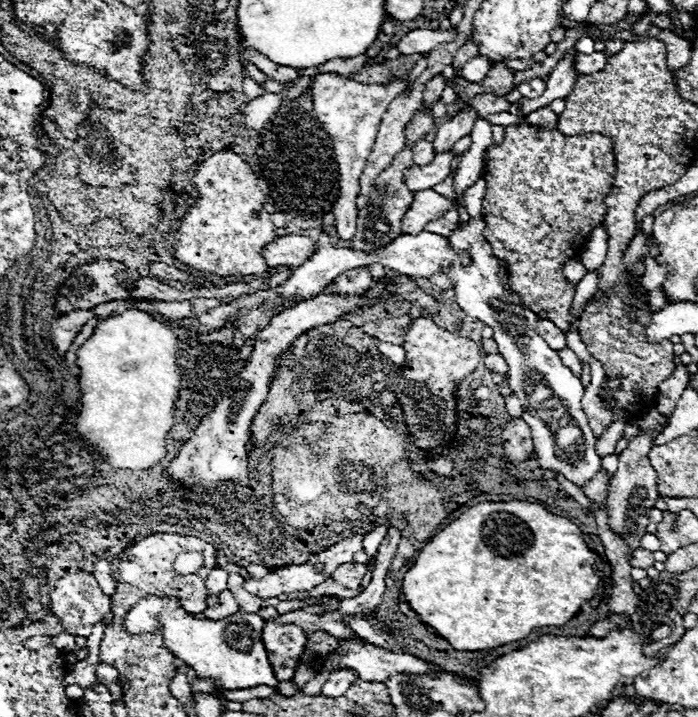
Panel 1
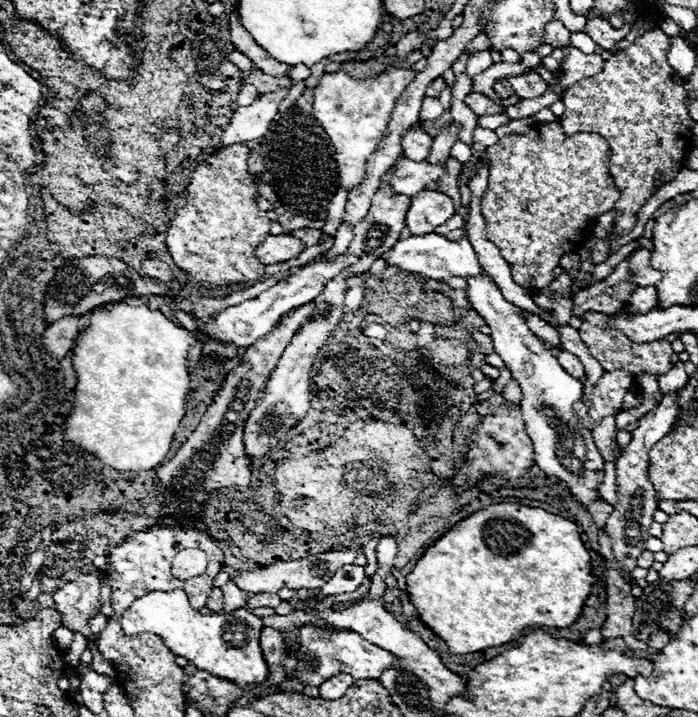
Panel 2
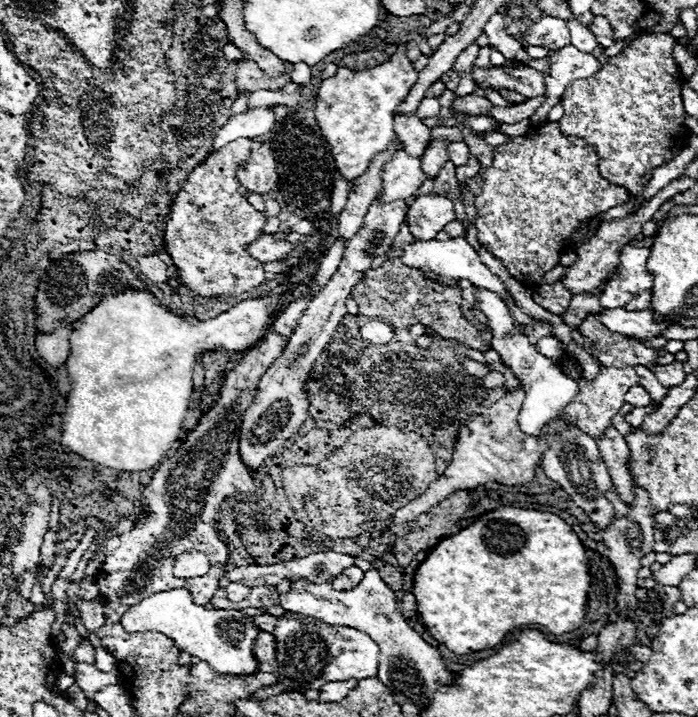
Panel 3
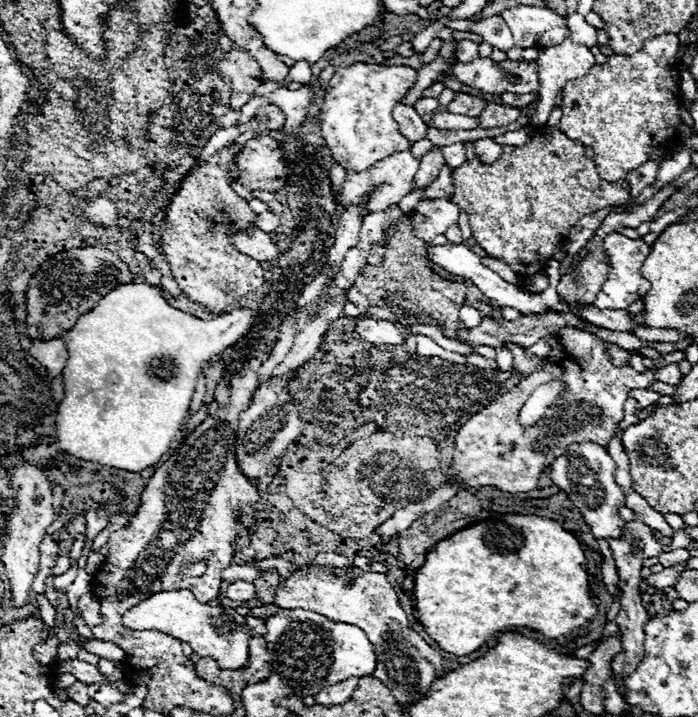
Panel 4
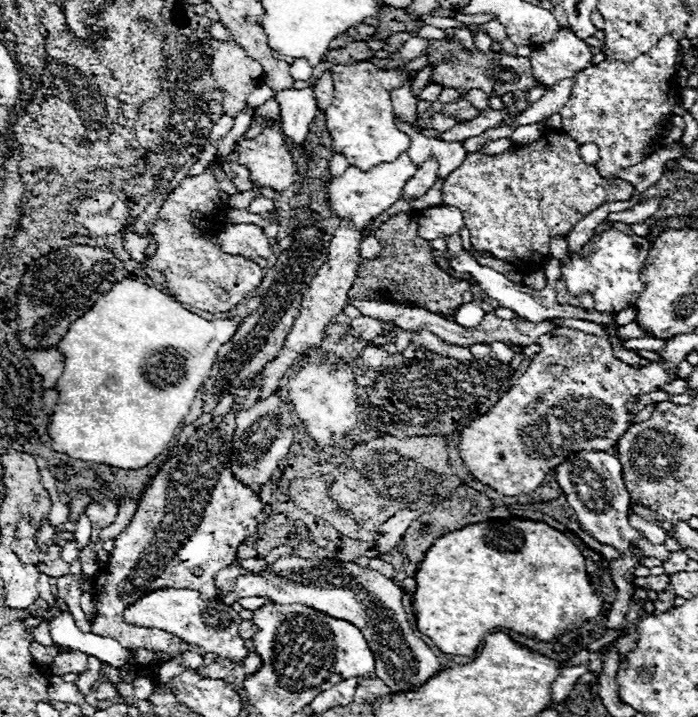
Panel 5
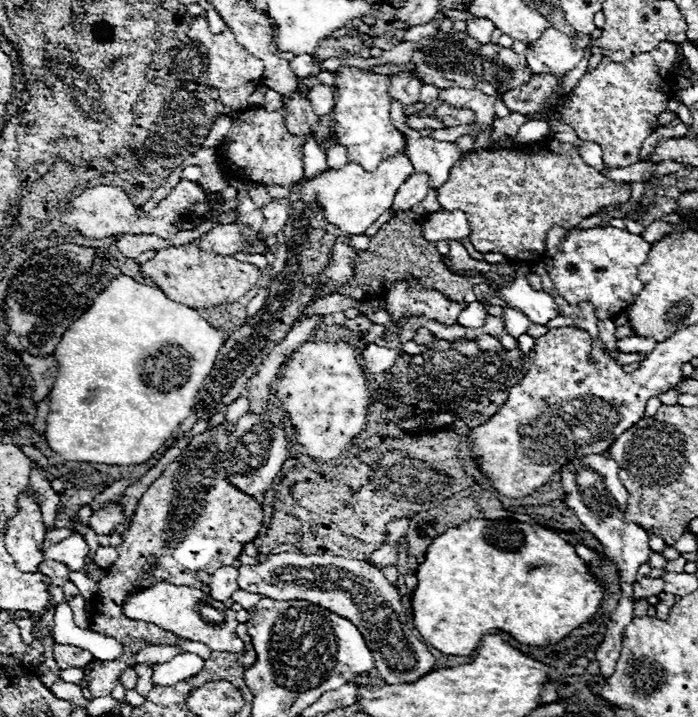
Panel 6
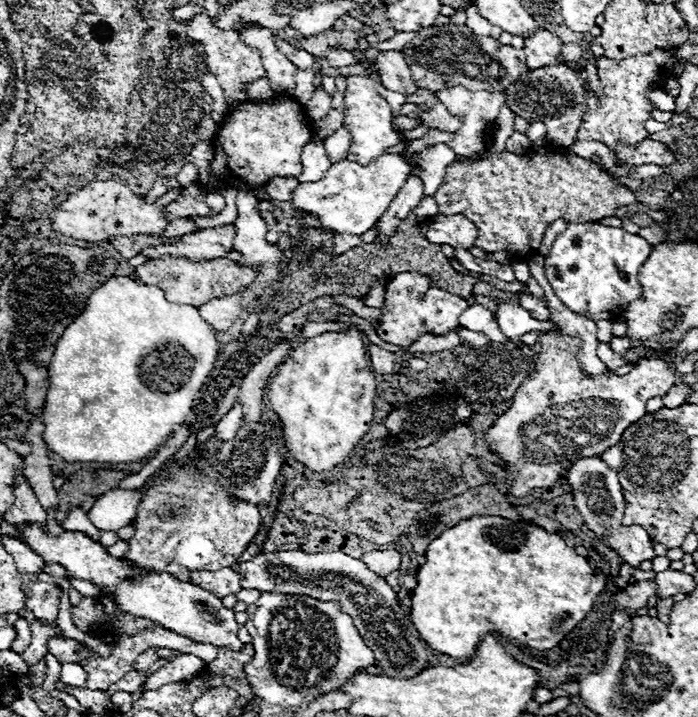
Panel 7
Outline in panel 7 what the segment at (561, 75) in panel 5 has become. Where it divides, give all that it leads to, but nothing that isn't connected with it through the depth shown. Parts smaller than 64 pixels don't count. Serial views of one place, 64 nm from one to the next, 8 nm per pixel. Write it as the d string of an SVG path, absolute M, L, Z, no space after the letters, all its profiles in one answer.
M538 30L532 38L524 40L524 56L526 56L526 66L530 70L534 68L544 68L544 66L564 66L568 64L562 54L562 40L548 32L548 30Z

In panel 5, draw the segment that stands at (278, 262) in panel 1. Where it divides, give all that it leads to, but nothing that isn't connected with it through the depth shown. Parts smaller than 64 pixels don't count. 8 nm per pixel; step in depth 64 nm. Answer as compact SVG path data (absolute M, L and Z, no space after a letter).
M226 224L218 234L222 250L248 258L270 258L272 246L268 236L256 224Z

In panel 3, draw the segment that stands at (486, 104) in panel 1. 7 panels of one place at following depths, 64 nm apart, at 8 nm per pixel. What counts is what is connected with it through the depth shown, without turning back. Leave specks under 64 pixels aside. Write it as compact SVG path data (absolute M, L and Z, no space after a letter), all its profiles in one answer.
M468 94L464 98L456 98L454 104L452 104L454 110L462 110L470 116L484 116L484 114L490 114L490 110L494 108L494 104L482 96L476 96L476 94Z

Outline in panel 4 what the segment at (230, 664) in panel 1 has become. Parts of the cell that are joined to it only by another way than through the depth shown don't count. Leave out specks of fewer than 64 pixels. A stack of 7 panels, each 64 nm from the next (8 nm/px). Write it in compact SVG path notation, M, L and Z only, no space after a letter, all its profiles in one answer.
M190 590L156 592L136 604L132 612L126 612L122 616L122 624L130 630L158 630L174 636L180 642L190 644L194 654L216 660L222 670L240 670L248 664L248 642L252 634L246 628L246 618L240 616L234 608L202 604Z

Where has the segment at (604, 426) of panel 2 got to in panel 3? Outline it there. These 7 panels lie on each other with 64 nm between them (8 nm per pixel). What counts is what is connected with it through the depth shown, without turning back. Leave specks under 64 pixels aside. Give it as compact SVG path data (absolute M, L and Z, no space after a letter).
M612 424L604 432L606 432L604 438L596 440L600 454L602 454L602 458L608 466L608 472L612 476L614 486L618 488L618 494L622 496L624 502L632 502L634 498L632 498L632 492L630 492L630 476L628 476L626 466L624 466L628 452L630 452L628 444Z

